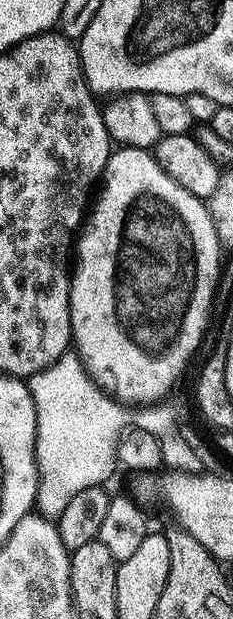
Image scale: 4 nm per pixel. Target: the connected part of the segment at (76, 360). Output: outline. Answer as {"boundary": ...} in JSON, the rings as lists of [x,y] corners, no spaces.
{"boundary":[[[66,351],[59,360],[51,363],[43,371],[39,371],[27,381],[35,411],[37,412],[37,499],[35,502],[36,512],[41,516],[56,519],[61,516],[63,507],[79,495],[79,491],[87,491],[87,487],[96,485],[104,486],[105,480],[112,475],[117,465],[117,440],[121,432],[128,425],[151,431],[161,441],[161,459],[164,468],[182,474],[196,474],[202,472],[199,458],[195,451],[187,447],[187,443],[180,438],[178,426],[173,423],[173,409],[169,405],[157,403],[152,407],[133,407],[128,413],[126,406],[117,397],[110,395],[101,385],[90,376],[85,369],[85,362],[76,352]]]}

